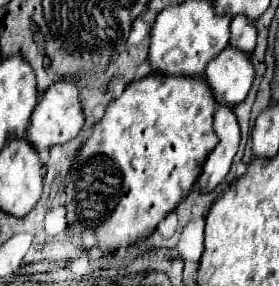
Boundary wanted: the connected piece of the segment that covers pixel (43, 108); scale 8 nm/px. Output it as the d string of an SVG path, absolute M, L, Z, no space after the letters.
M71 78L59 80L55 82L39 100L39 104L33 110L29 128L27 128L27 142L31 142L31 146L41 152L47 150L55 144L65 144L71 138L75 138L79 134L79 130L83 128L83 110L81 110L81 102L79 102L79 90L73 84Z

